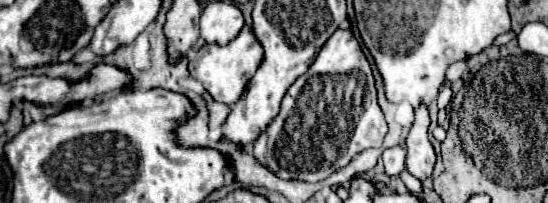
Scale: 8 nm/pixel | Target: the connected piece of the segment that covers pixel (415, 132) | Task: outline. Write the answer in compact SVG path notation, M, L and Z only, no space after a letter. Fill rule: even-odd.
M420 106L406 138L406 170L416 178L430 178L436 164L436 154L428 140L428 124L428 110L426 106Z

